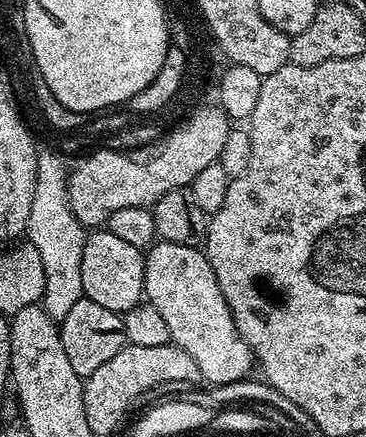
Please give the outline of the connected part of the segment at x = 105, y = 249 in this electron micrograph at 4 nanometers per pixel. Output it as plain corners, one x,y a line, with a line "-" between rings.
94,231
87,236
84,243
84,255
80,255
80,283
82,284
82,296
92,299
92,303
100,303
100,307
108,307
113,313
126,313
132,307
143,304
146,284
144,283
144,271
146,270
146,259
143,250
132,247
105,231

